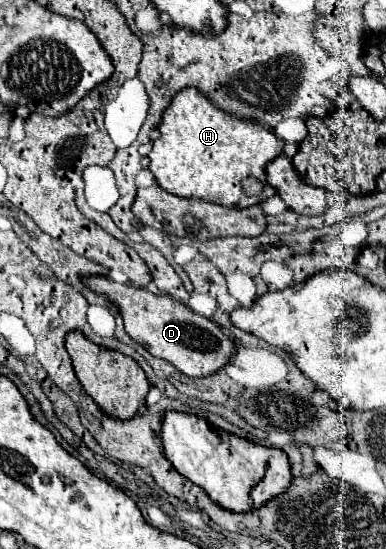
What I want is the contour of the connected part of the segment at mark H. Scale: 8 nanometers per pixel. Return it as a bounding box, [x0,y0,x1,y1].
[148,89,282,209]

